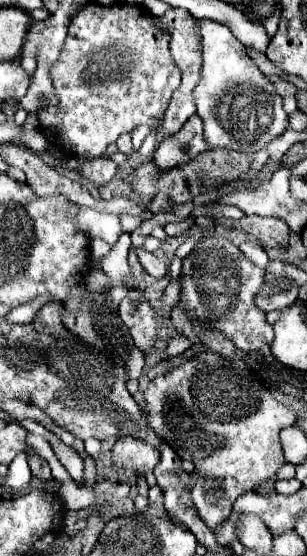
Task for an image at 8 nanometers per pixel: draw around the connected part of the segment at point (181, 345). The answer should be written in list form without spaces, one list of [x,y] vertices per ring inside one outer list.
[[[180,335],[180,337],[174,337],[174,339],[170,339],[170,343],[168,343],[168,347],[166,347],[166,353],[168,353],[170,357],[174,357],[174,355],[180,355],[180,353],[184,353],[184,351],[186,351],[190,345],[192,345],[192,341],[190,341],[188,337]]]

